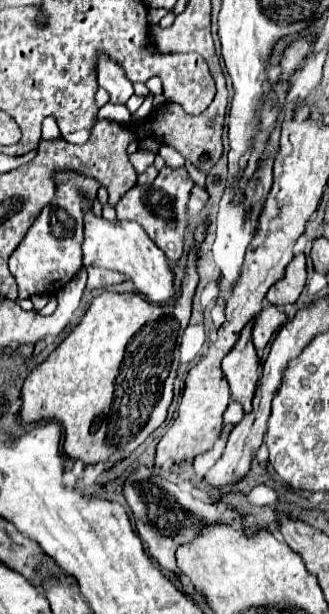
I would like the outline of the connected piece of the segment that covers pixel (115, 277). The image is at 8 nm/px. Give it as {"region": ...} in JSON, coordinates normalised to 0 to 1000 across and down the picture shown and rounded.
{"region":[[[271,436],[264,443],[271,443],[271,453],[264,453],[258,476],[283,476],[283,472],[307,472],[307,469],[380,459],[368,443],[337,443],[337,440],[307,440],[307,436]]]}

